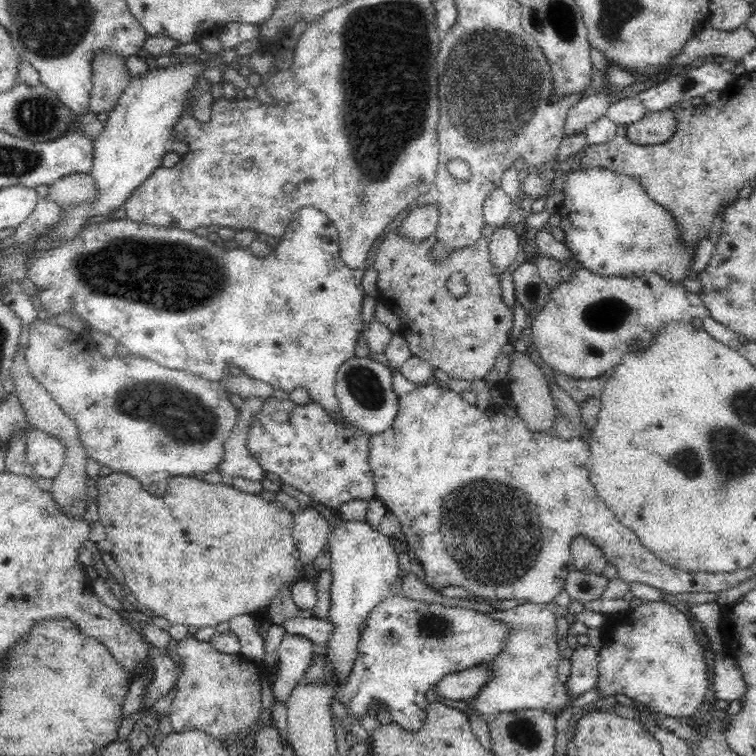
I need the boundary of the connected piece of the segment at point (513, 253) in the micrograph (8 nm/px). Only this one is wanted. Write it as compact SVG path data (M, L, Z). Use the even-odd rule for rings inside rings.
M506 226L494 229L493 237L489 243L490 261L492 269L498 280L506 273L510 266L519 258L519 234Z

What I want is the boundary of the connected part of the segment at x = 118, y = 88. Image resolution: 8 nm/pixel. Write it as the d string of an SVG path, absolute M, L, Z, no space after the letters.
M109 52L100 53L92 64L91 112L109 113L129 85L132 76L125 69L126 60Z

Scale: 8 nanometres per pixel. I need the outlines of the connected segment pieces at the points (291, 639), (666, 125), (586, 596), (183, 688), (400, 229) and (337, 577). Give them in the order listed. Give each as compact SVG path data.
M286 634L286 636L283 638L277 652L277 655L279 656L279 677L271 688L272 694L274 695L274 702L286 705L292 689L297 684L303 682L306 669L310 668L314 660L315 654L313 648L313 642L306 637Z
M668 108L662 112L647 113L642 120L625 125L625 137L630 143L652 146L672 140L676 130L678 130L678 119Z
M574 569L568 573L563 590L566 591L571 602L584 605L601 598L608 583L609 581L602 574L596 576Z
M191 633L177 645L179 662L182 662L180 673L175 682L175 695L167 711L172 732L182 735L189 731L200 731L208 737L222 743L227 750L227 743L238 739L241 734L256 732L262 716L262 669L247 661L240 653L226 654L220 652L211 641L199 641Z
M435 203L428 206L413 206L408 217L397 227L396 234L414 244L434 237L438 224L438 209Z
M339 519L329 535L326 551L331 558L331 601L328 619L334 623L334 632L328 640L329 648L327 668L336 673L340 688L346 682L357 655L357 644L360 640L358 628L366 621L372 610L386 599L388 590L398 580L399 566L397 561L399 549L395 544L379 534L377 529L366 521L344 521Z

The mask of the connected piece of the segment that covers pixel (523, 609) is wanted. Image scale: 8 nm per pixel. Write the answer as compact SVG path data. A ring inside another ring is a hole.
M522 603L505 611L494 609L483 614L492 622L501 622L507 630L504 644L491 661L476 664L485 666L489 672L489 681L473 697L467 699L465 716L479 716L486 724L494 722L498 714L518 712L520 710L542 710L553 713L556 709L566 710L574 700L569 698L557 675L560 664L558 649L557 618L546 604Z

